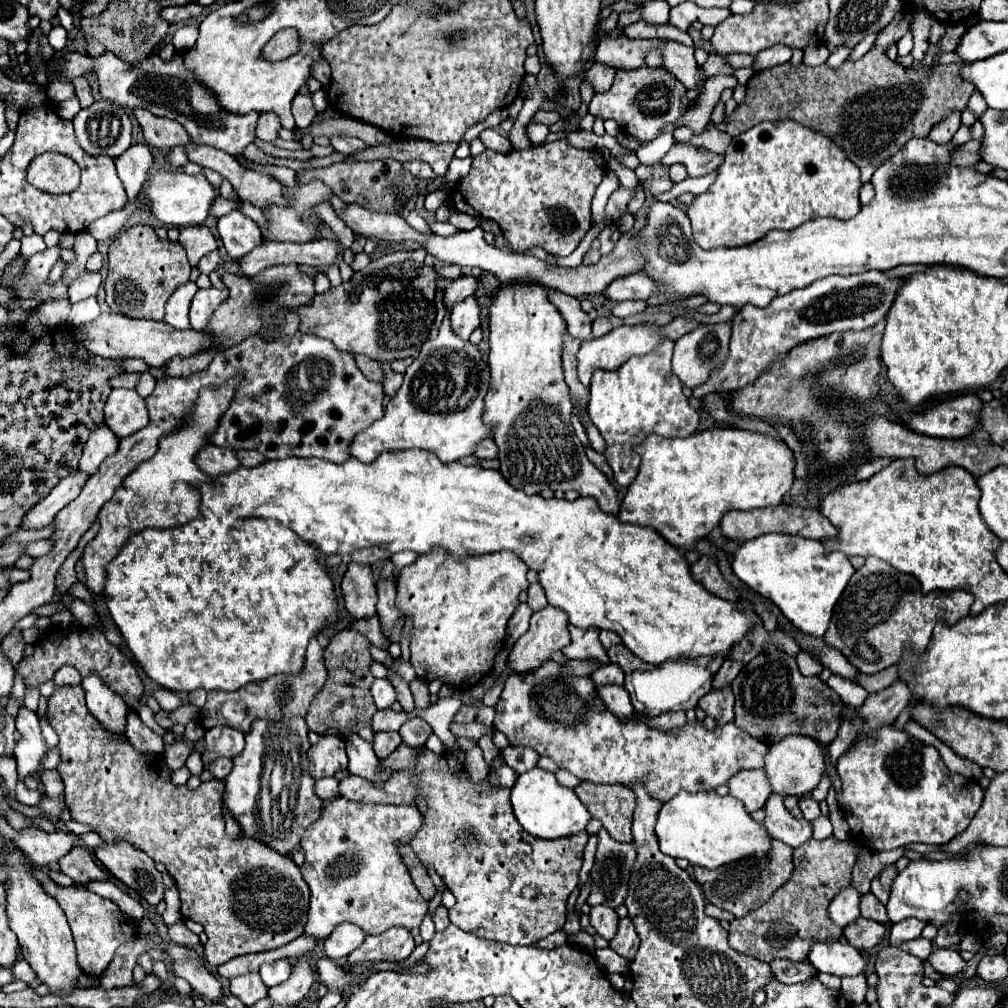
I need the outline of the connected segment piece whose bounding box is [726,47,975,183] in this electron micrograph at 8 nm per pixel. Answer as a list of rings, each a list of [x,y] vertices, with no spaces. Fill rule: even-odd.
[[[873,47],[869,53],[865,53],[857,61],[845,61],[837,69],[829,67],[827,63],[819,67],[809,67],[805,63],[801,65],[779,65],[771,67],[767,71],[757,71],[749,83],[747,83],[747,101],[743,101],[730,115],[727,116],[726,132],[732,137],[747,131],[749,127],[761,123],[761,121],[775,121],[779,119],[795,119],[811,129],[829,133],[831,139],[849,153],[849,159],[859,165],[861,179],[867,183],[873,175],[873,171],[889,159],[895,151],[907,143],[911,137],[925,137],[929,129],[947,117],[951,111],[963,111],[967,105],[967,99],[975,91],[971,83],[965,79],[959,79],[963,63],[955,65],[935,65],[929,73],[921,69],[905,69],[897,61],[891,61],[881,47]]]

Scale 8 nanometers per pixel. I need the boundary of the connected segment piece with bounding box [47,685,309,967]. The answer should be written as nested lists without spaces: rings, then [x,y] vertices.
[[[81,685],[55,687],[47,703],[47,721],[59,735],[57,749],[61,763],[57,771],[65,783],[65,803],[71,819],[95,829],[103,841],[125,839],[145,851],[155,863],[163,863],[167,867],[181,895],[181,913],[185,919],[201,923],[207,933],[203,955],[209,965],[219,967],[239,955],[279,949],[303,935],[309,911],[309,887],[303,881],[299,867],[291,857],[271,851],[271,847],[259,843],[257,839],[247,835],[229,839],[221,813],[221,793],[225,789],[223,781],[211,779],[211,783],[201,783],[197,789],[173,785],[171,769],[165,763],[163,771],[157,771],[147,755],[131,747],[129,739],[103,731],[101,723],[85,705],[85,691]]]

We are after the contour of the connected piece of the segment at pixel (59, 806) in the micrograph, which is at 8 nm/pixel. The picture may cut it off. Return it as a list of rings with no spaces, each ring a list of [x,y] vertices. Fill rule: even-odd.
[[[43,795],[39,807],[41,807],[45,813],[49,813],[49,815],[59,817],[59,813],[65,809],[65,803],[63,803],[63,797],[59,797],[59,799],[49,799],[47,795]]]

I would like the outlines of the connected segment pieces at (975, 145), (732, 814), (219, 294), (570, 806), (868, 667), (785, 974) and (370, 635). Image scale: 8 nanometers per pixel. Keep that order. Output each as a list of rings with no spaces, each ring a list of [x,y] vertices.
[[[969,141],[965,145],[961,145],[957,151],[955,151],[955,157],[953,157],[953,163],[957,165],[965,165],[965,167],[973,167],[977,165],[981,159],[979,159],[979,151],[981,151],[981,141]]]
[[[679,791],[659,809],[655,833],[659,849],[665,855],[683,857],[691,865],[701,865],[707,869],[721,867],[747,855],[767,855],[771,847],[771,837],[767,829],[749,817],[749,813],[743,809],[743,803],[739,799],[733,799],[731,795],[721,797],[715,791],[699,791],[697,795],[691,795],[689,791]]]
[[[209,287],[209,289],[199,289],[191,301],[191,313],[189,313],[189,319],[191,319],[191,327],[201,331],[205,329],[209,317],[213,315],[213,311],[217,309],[217,305],[227,299],[227,291],[219,291],[215,287]]]
[[[533,767],[531,771],[525,771],[517,777],[511,789],[511,805],[513,805],[519,825],[527,833],[539,839],[559,839],[559,837],[575,835],[583,831],[587,821],[591,819],[585,805],[575,795],[575,791],[559,785],[553,773],[543,771],[539,767]]]
[[[869,557],[847,583],[823,639],[855,663],[861,673],[875,675],[897,665],[903,657],[905,645],[909,645],[913,653],[923,653],[933,637],[935,625],[955,625],[959,619],[969,615],[971,603],[973,595],[961,589],[941,591],[941,599],[935,593],[923,595],[921,585],[911,575],[893,569],[877,557]]]
[[[773,959],[769,963],[769,967],[771,967],[775,979],[779,979],[781,983],[799,983],[817,973],[815,967],[811,967],[807,963],[795,963],[795,961],[787,961],[787,959]]]
[[[378,615],[356,620],[351,627],[369,639],[373,645],[381,649],[385,649],[389,645],[388,639],[382,633]]]

